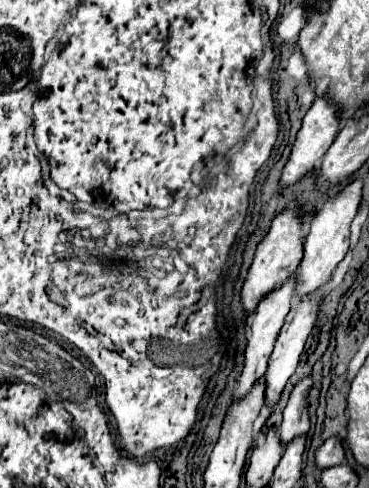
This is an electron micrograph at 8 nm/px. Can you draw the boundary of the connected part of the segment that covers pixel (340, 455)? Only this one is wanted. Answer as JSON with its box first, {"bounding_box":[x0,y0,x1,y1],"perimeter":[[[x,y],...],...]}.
{"bounding_box":[316,437,346,467],"perimeter":[[[330,437],[318,451],[316,451],[316,465],[318,467],[334,467],[346,459],[346,445],[340,437]]]}

